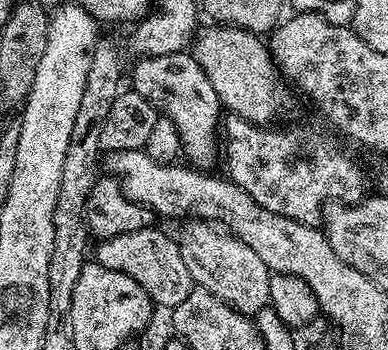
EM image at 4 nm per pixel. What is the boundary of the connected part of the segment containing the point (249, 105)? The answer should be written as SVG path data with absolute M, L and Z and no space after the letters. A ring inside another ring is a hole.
M206 26L195 34L192 54L204 69L208 81L212 81L212 89L216 89L219 104L229 114L239 115L249 123L274 125L285 120L282 118L289 113L294 99L290 96L291 88L287 80L282 78L278 64L270 55L267 40L239 27Z

